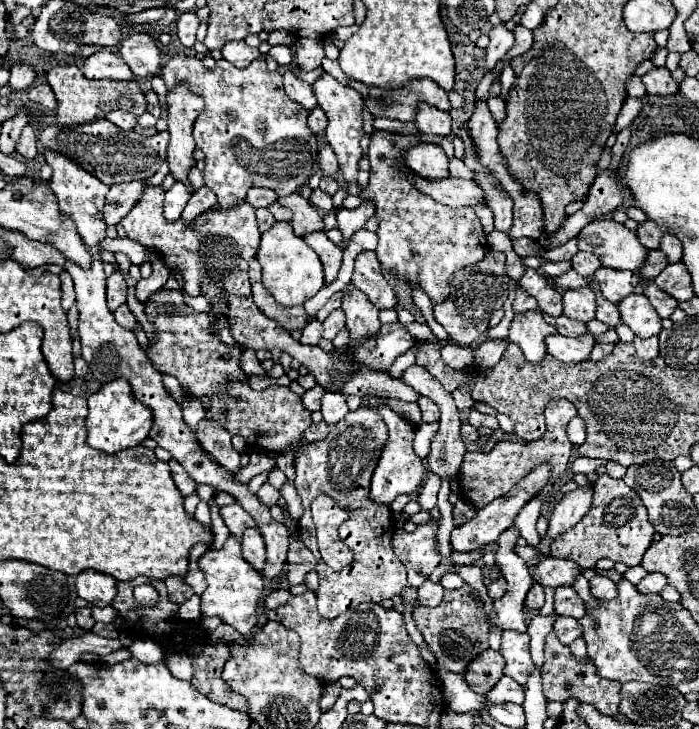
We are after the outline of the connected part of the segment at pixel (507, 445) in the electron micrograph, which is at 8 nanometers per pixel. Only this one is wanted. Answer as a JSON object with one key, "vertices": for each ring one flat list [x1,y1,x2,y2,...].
{"vertices":[[557,400,549,404,549,408,545,408,547,432,541,440,537,442,497,442,491,452,467,452,465,462,457,474,461,498,469,502,475,510,481,510,485,504,489,504,497,496,503,496,505,492,509,492,519,480,523,480,531,470,535,470,541,464,551,466,551,478,561,478,567,472,569,456,573,450,573,444,569,442,565,428,575,414,577,410,569,400]]}

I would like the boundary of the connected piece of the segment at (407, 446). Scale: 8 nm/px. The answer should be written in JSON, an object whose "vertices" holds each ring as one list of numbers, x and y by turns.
{"vertices":[[379,404,379,406,375,406,375,410,385,420,385,424,389,428,389,436,387,436,385,448,381,452,379,464,377,464,375,472,373,472,369,496,373,496,373,500,377,500,377,502,391,504,399,494,413,494,413,492,417,492,417,488,421,486,421,482,427,476,427,464,425,464,425,458,419,458,415,454,415,450,413,450,415,426,411,422,407,422,405,418,401,418,397,412,393,412,387,404]]}

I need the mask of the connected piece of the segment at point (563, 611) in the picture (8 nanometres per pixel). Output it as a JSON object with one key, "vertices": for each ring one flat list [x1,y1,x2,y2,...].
{"vertices":[[565,586,565,588,557,588,555,590,555,612,559,616,573,616,573,618,583,618,587,608,583,604,583,600,577,596,573,586]]}

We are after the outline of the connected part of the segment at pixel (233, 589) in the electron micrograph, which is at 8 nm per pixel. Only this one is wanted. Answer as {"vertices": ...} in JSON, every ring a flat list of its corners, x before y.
{"vertices":[[229,536,221,550,205,552,199,558,199,568,207,578,207,590,201,594,201,614,219,616,223,622,237,628,243,636,249,636,257,626,257,602,265,590,265,584,263,576,241,556,241,544]]}

